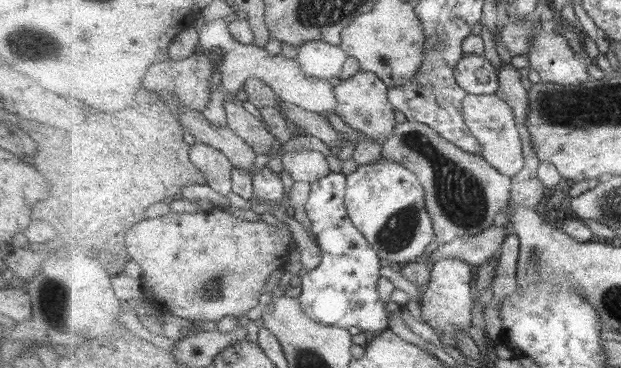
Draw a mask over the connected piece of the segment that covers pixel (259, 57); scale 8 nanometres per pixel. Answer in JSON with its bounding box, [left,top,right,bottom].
[199,18,339,116]

